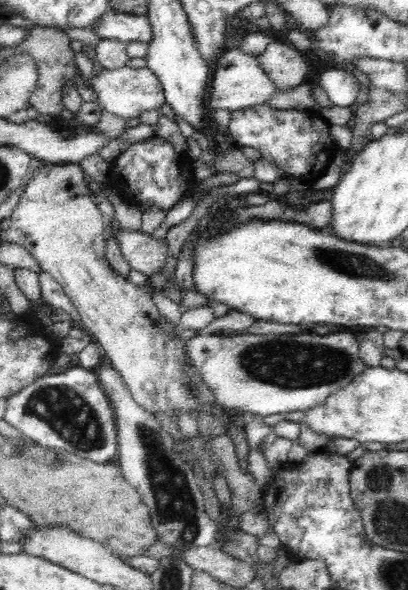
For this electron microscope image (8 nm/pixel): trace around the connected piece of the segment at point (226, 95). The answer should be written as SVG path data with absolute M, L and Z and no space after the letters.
M238 46L228 49L214 62L211 95L208 97L207 110L242 110L266 102L279 92L275 83L260 67L258 59L244 55Z

